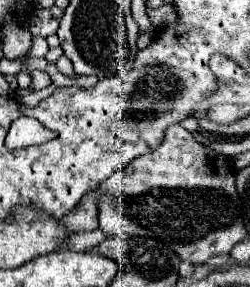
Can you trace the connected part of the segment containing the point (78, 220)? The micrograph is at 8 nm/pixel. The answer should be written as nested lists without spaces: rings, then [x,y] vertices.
[[[90,190],[88,194],[84,194],[84,198],[80,200],[80,204],[76,204],[76,208],[72,212],[68,212],[62,222],[70,232],[88,232],[88,230],[96,230],[98,228],[98,198],[100,198],[100,190]]]

